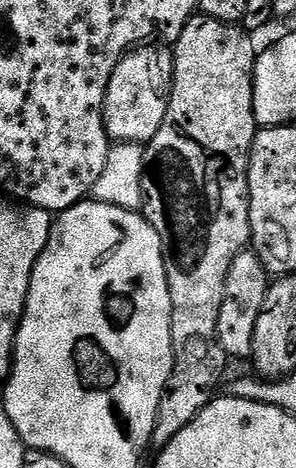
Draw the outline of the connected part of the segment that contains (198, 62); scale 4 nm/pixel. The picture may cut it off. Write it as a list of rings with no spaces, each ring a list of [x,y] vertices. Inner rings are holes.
[[[194,16],[186,23],[180,37],[175,38],[174,52],[172,62],[174,71],[172,72],[172,94],[168,100],[168,110],[166,119],[162,127],[158,127],[158,135],[148,142],[144,151],[144,170],[142,171],[142,191],[144,192],[144,204],[142,206],[143,216],[147,217],[148,222],[158,231],[158,239],[162,243],[164,252],[164,266],[166,267],[166,279],[170,287],[172,296],[172,346],[174,347],[174,363],[176,366],[172,369],[172,378],[168,381],[166,391],[162,395],[162,403],[158,407],[158,419],[154,427],[151,448],[159,451],[164,449],[182,431],[182,427],[189,425],[207,405],[214,400],[212,388],[220,381],[220,376],[224,373],[224,361],[226,354],[220,345],[218,336],[218,319],[222,311],[224,302],[224,292],[226,291],[226,279],[230,275],[230,267],[239,253],[245,252],[246,246],[252,240],[250,231],[250,211],[248,210],[248,157],[252,154],[252,144],[256,138],[257,124],[254,116],[254,99],[252,98],[252,76],[256,73],[256,58],[258,49],[252,46],[252,41],[247,37],[240,25],[227,25],[218,23],[218,19],[209,17]]]

